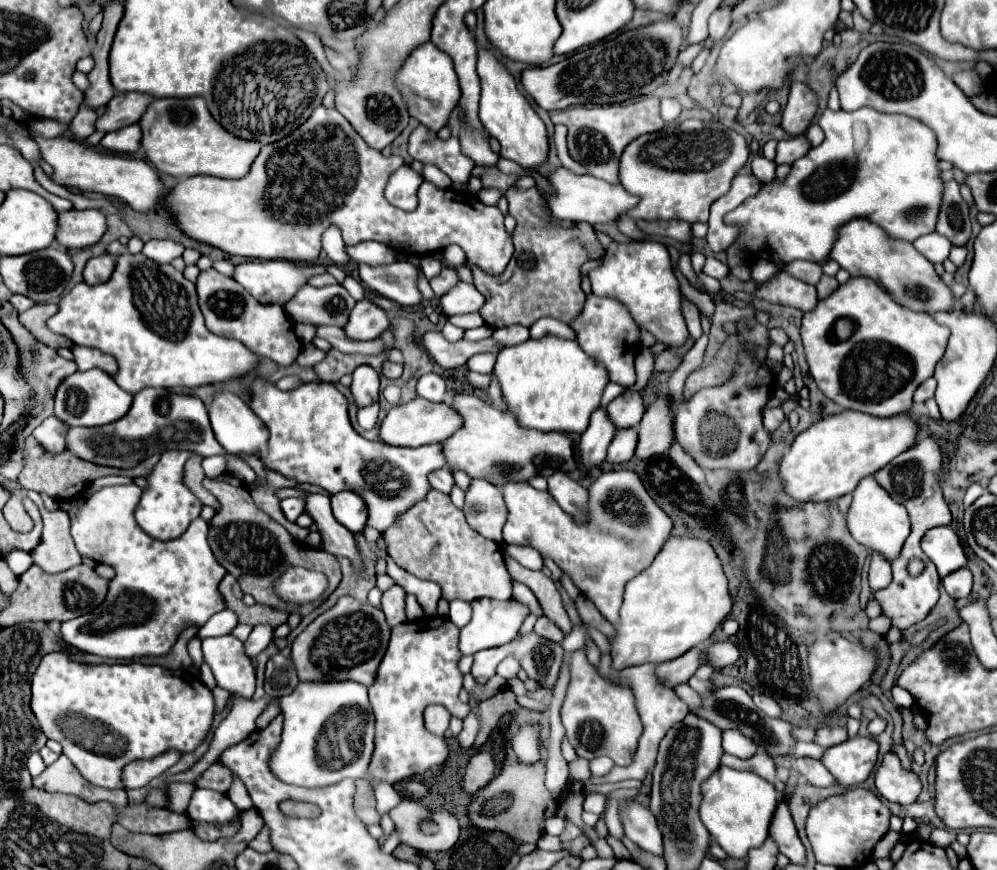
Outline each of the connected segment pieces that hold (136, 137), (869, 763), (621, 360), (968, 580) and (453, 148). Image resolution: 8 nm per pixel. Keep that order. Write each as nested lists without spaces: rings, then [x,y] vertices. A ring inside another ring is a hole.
[[[132,124],[132,126],[126,126],[126,128],[120,128],[116,132],[108,132],[100,146],[108,152],[114,152],[114,154],[134,154],[138,152],[140,148],[140,126],[138,124]]]
[[[854,736],[826,750],[822,764],[842,786],[864,782],[874,770],[878,758],[878,742],[872,736]]]
[[[592,294],[584,304],[582,314],[570,326],[578,334],[580,348],[606,368],[610,382],[616,382],[626,388],[636,382],[634,358],[638,352],[638,326],[620,302],[604,300]]]
[[[960,568],[952,574],[948,574],[946,578],[942,578],[942,586],[954,600],[968,598],[970,590],[972,590],[972,574],[968,568]]]
[[[422,124],[410,134],[408,154],[414,160],[432,162],[442,168],[450,176],[452,184],[466,184],[474,168],[474,162],[460,152],[458,138],[452,136],[450,140],[442,142],[438,136],[432,136]]]

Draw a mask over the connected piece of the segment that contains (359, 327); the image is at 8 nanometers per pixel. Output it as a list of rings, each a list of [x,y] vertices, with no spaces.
[[[364,298],[352,308],[348,316],[348,324],[344,326],[344,332],[352,340],[374,340],[386,328],[388,328],[386,312]]]

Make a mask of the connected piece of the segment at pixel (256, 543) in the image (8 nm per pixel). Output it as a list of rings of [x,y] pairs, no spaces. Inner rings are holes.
[[[222,474],[216,478],[204,478],[204,486],[218,498],[220,510],[210,520],[210,534],[208,544],[216,556],[216,560],[238,580],[242,592],[250,594],[256,604],[272,606],[274,610],[282,610],[288,614],[296,612],[296,606],[282,602],[272,592],[272,582],[288,568],[288,566],[302,566],[308,570],[318,570],[328,576],[328,588],[324,596],[320,596],[316,602],[302,606],[296,614],[306,616],[310,614],[318,604],[322,604],[338,586],[340,582],[340,564],[336,556],[324,550],[312,550],[298,544],[278,522],[274,522],[270,516],[266,516],[262,510],[256,508],[256,504],[250,498],[248,488],[244,482],[236,480],[232,474]]]

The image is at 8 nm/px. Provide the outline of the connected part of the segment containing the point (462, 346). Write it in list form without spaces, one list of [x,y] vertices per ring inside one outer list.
[[[426,332],[422,338],[422,346],[442,368],[458,368],[464,366],[468,358],[474,354],[484,354],[484,352],[498,354],[504,348],[492,338],[480,342],[468,342],[468,340],[448,342],[440,332]]]

